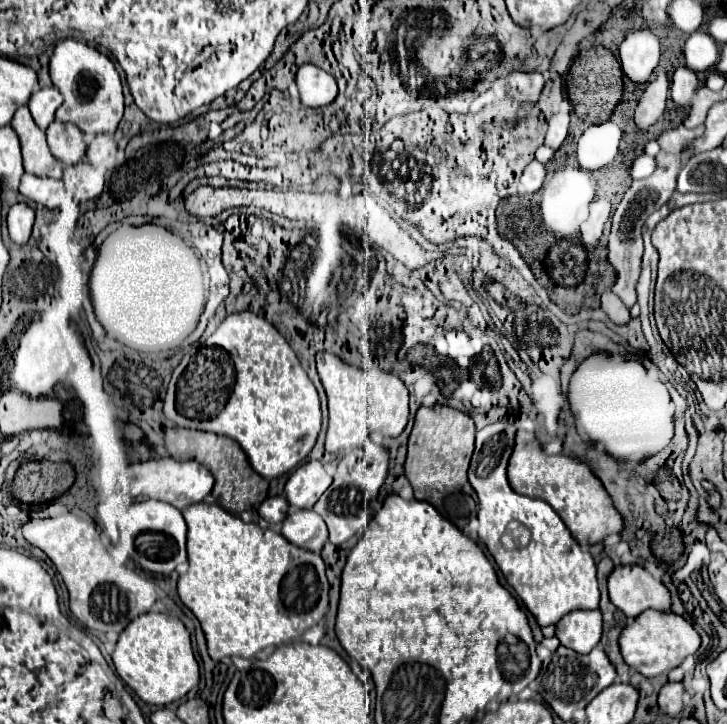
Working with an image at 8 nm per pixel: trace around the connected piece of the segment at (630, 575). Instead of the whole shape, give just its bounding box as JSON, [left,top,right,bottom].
[608,564,670,618]

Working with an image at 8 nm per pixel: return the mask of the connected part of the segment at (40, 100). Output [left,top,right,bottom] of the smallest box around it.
[28,86,62,130]

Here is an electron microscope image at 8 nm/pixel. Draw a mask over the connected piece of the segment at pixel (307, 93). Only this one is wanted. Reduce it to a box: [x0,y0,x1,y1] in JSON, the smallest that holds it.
[296,64,338,108]

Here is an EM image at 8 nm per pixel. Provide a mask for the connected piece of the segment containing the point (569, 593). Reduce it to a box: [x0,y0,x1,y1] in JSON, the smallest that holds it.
[468,422,598,628]

